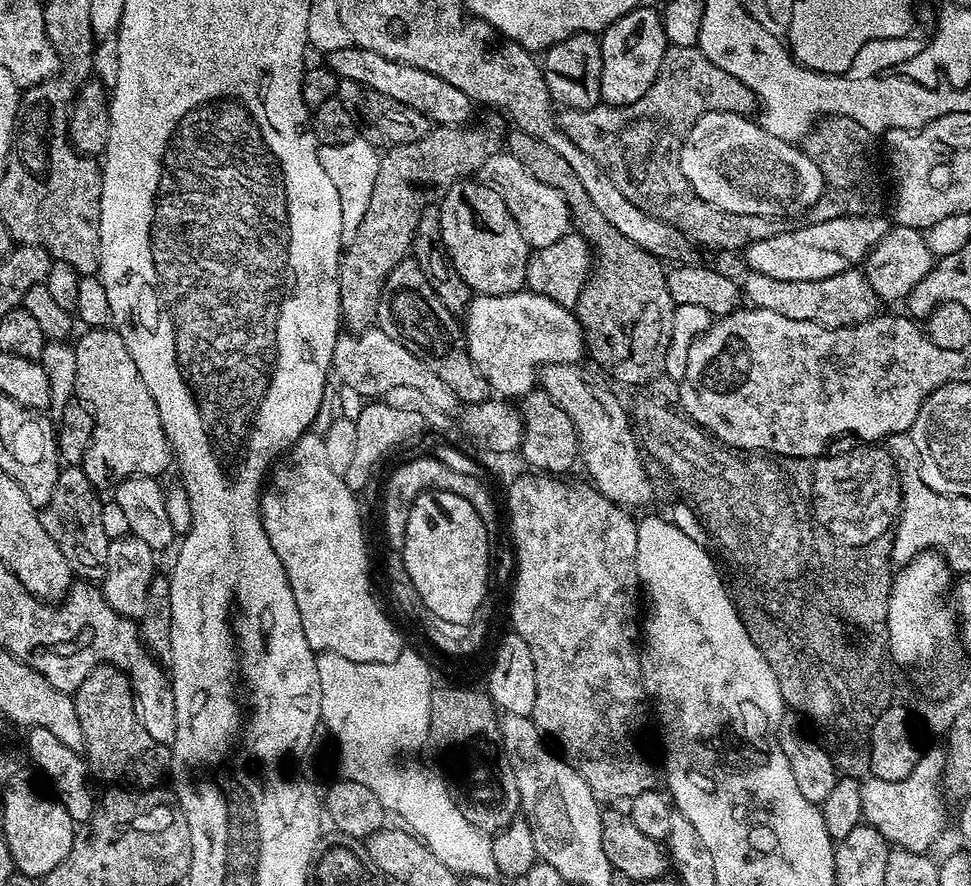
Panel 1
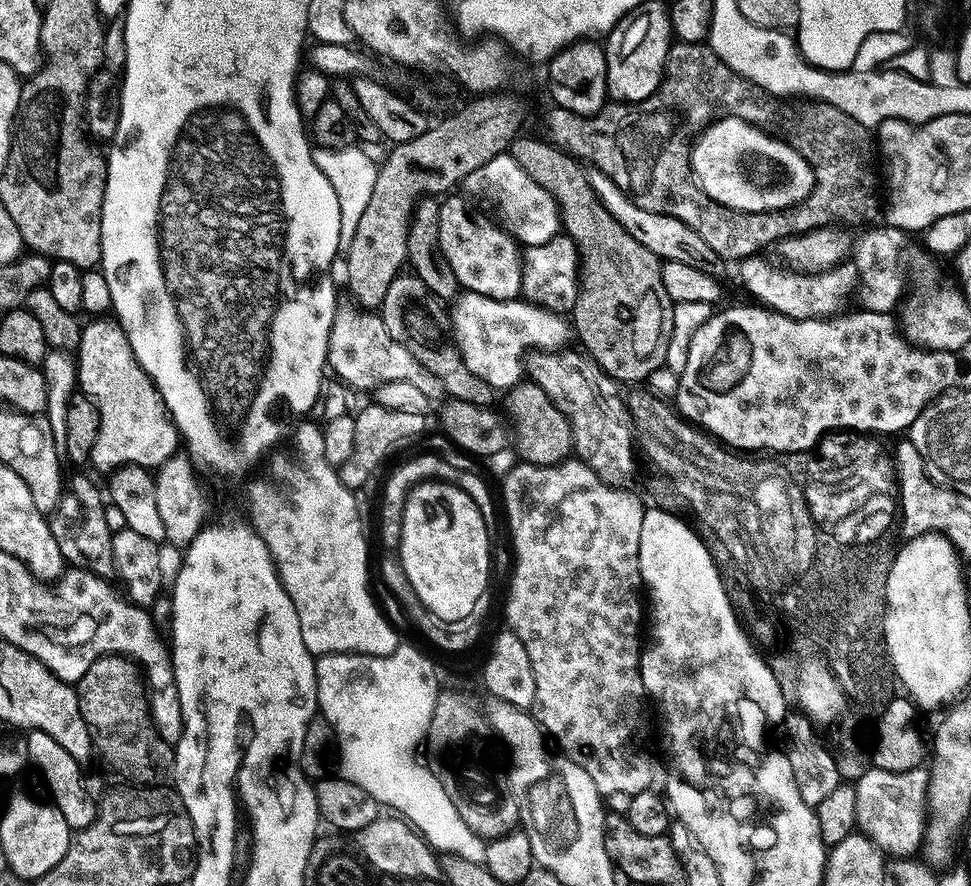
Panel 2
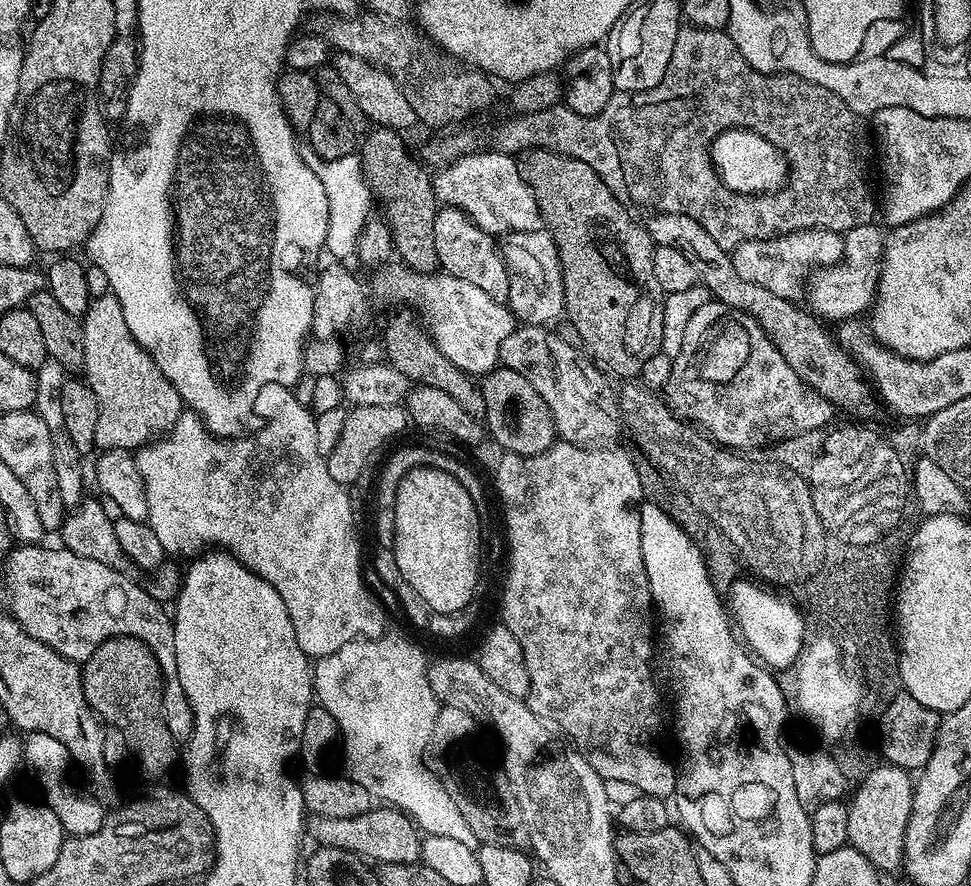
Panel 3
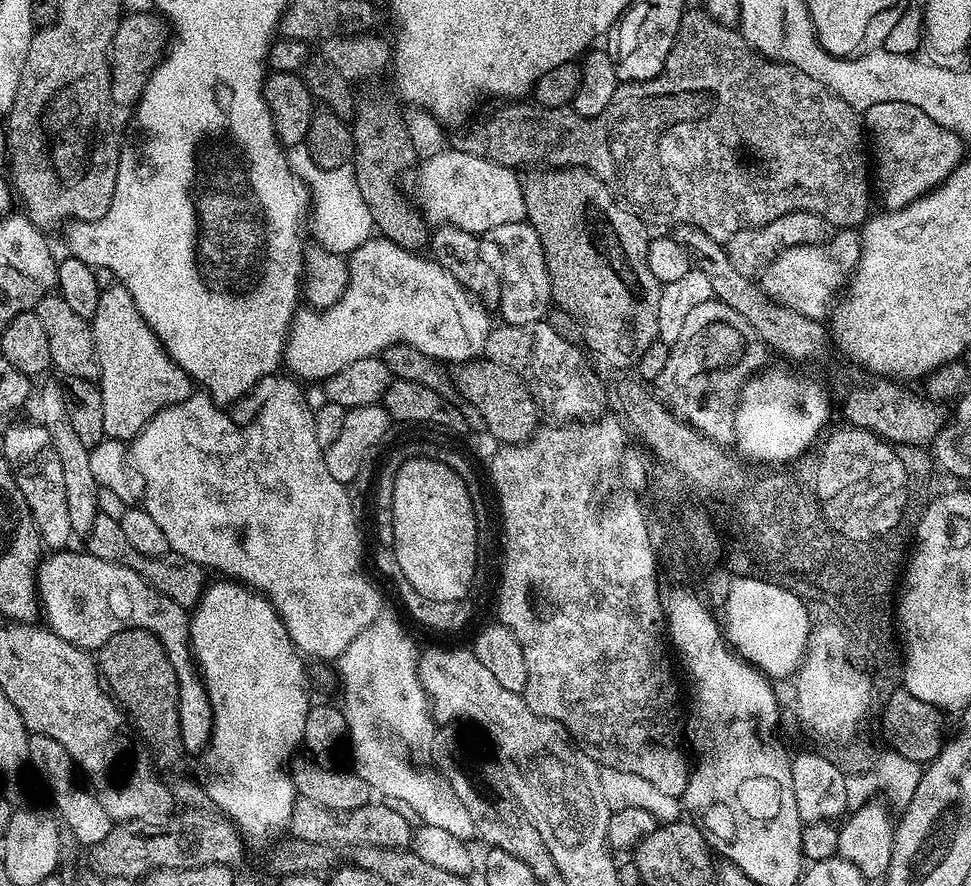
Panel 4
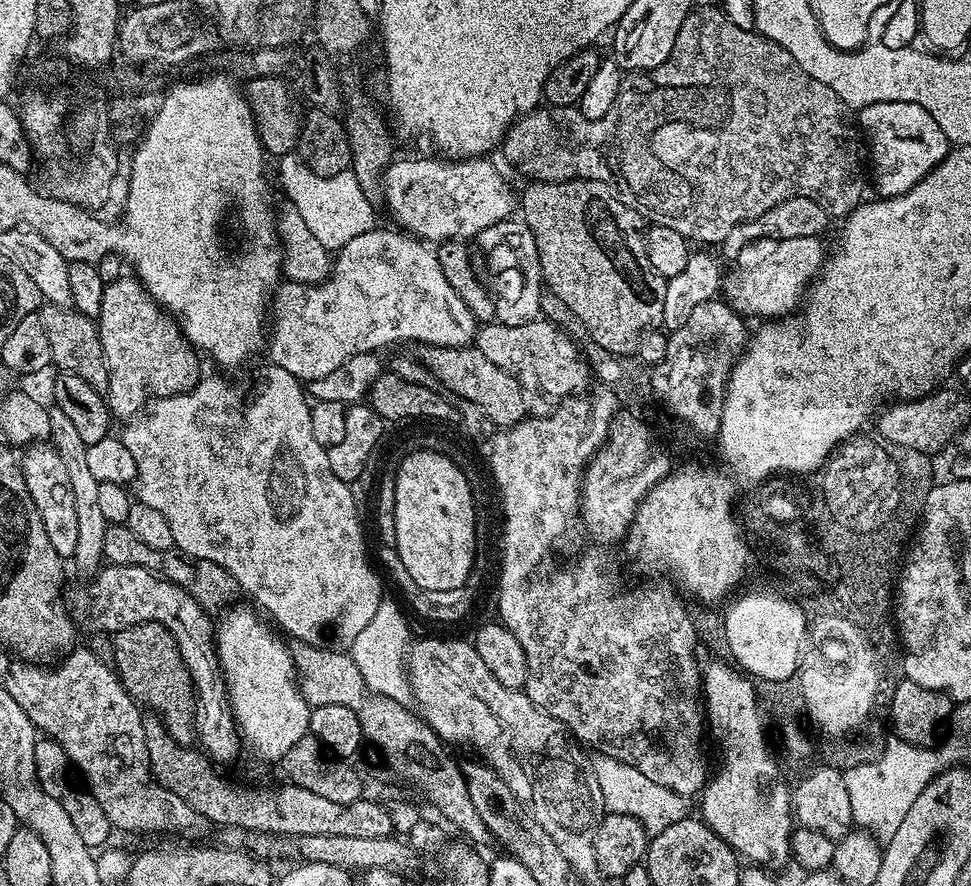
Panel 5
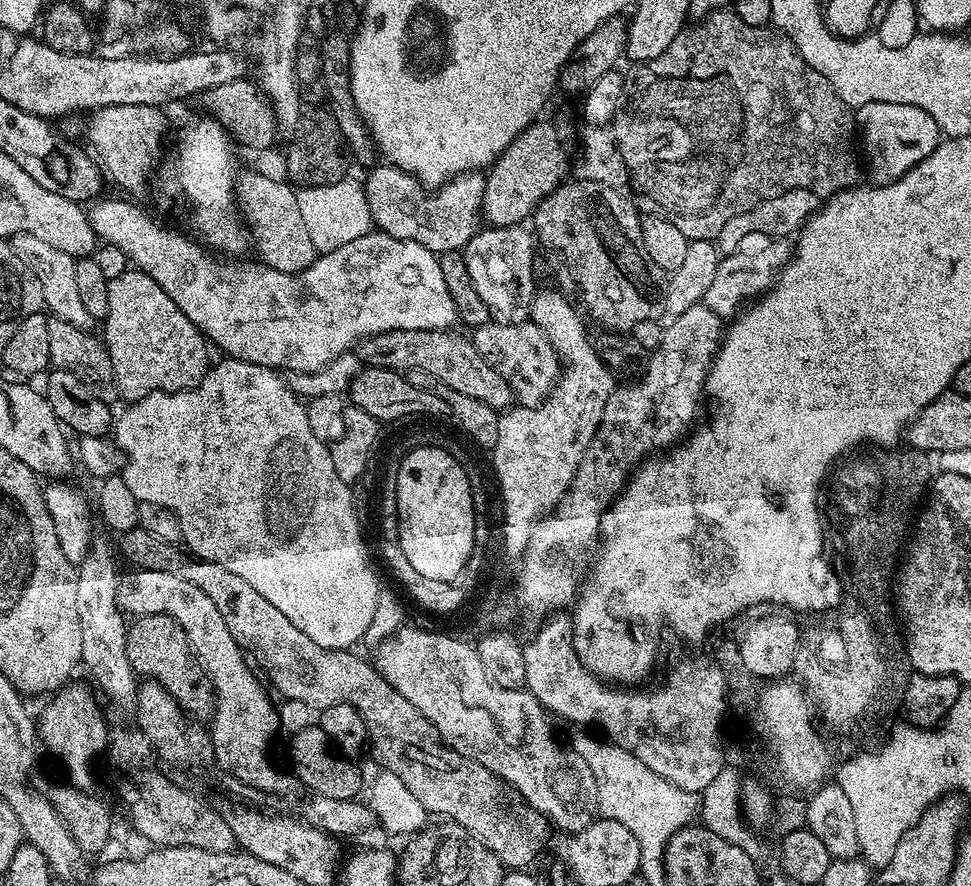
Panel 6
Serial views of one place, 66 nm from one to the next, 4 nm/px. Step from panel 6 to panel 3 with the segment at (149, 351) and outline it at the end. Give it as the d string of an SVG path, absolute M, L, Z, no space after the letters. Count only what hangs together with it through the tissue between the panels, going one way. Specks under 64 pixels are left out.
M97 295L82 318L86 358L82 369L94 398L98 398L97 449L139 450L167 433L182 414L178 390L164 377L152 355L133 338L118 298Z

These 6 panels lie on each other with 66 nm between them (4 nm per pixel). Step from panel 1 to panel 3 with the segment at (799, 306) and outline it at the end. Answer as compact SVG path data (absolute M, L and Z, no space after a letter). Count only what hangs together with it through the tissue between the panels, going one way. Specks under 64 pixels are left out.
M803 228L800 232L786 232L783 236L771 236L769 240L742 242L731 249L730 255L734 270L738 270L739 276L746 278L746 282L754 282L755 285L764 286L771 293L778 294L778 298L796 302L802 296L800 264L810 260L816 263L816 266L820 266L825 262L835 261L843 250L844 237L841 233L831 232L825 228Z

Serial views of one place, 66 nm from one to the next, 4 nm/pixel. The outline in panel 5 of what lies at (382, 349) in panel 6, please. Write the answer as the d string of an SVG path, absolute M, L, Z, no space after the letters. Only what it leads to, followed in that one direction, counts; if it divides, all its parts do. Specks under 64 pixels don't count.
M425 344L417 347L414 353L415 359L424 365L430 374L434 374L437 385L445 393L462 398L466 402L474 402L486 418L500 430L512 428L519 420L525 419L524 399L526 393L520 383L517 382L502 366L494 366L486 354L482 354L474 346L466 348L451 348L450 346L430 346Z

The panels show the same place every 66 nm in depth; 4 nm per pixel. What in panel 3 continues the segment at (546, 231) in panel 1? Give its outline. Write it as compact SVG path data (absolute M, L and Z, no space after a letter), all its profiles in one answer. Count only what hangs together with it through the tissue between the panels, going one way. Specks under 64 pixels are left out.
M477 150L445 163L440 173L432 176L437 201L449 208L462 210L483 232L503 238L508 232L534 232L542 221L538 202L518 174L517 157L507 152Z

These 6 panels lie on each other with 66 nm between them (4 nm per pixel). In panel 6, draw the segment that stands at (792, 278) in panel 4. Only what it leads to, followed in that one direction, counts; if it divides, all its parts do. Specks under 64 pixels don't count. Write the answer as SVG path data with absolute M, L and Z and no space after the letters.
M746 234L746 238L742 238L742 246L721 259L718 274L714 274L714 282L710 282L710 290L706 290L703 304L722 318L735 317L745 305L762 297L775 284L776 277L783 271L793 251L793 245L787 239L766 234Z

